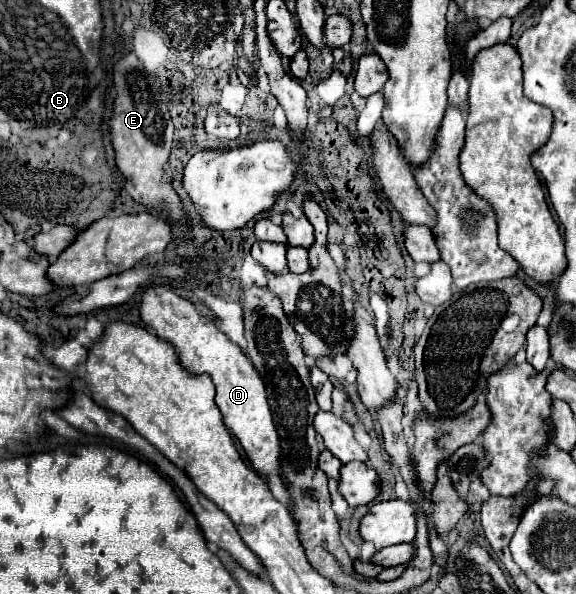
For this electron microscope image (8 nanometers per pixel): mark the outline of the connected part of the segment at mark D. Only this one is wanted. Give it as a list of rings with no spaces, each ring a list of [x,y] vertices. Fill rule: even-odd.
[[[163,284],[147,286],[141,294],[139,302],[141,320],[163,340],[171,342],[179,354],[181,364],[191,374],[209,374],[215,384],[215,404],[223,414],[223,422],[227,430],[241,442],[249,462],[261,476],[269,476],[271,472],[279,474],[279,436],[275,432],[273,416],[267,404],[265,384],[251,364],[251,360],[241,352],[237,344],[233,344],[213,320],[203,318],[193,302],[181,298],[171,288]]]

